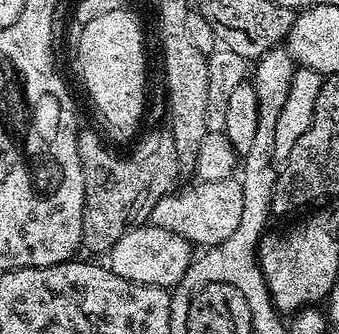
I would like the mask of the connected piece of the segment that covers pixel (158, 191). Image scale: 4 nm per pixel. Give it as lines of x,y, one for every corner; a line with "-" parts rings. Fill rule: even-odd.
82,130
78,134
79,161
83,165
83,181
85,182
85,212
83,213
83,247
87,252
109,252
127,233
131,227
140,227
152,216
157,202
170,194
178,186
177,178
181,175
183,164
177,152
177,142
172,130
157,131
153,135
153,144
145,151
142,159
120,159
111,148
93,131

